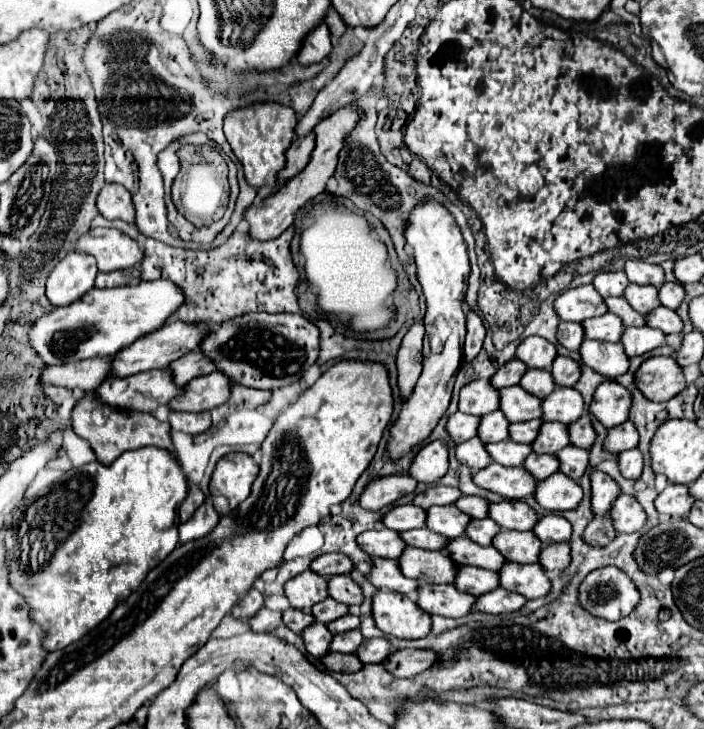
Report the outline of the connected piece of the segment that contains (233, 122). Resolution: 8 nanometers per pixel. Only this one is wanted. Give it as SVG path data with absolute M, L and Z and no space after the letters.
M277 102L253 104L247 108L237 108L225 114L223 130L227 142L231 144L235 156L245 168L245 178L251 186L261 188L265 184L275 184L277 172L285 166L285 150L293 142L293 128L297 124L295 110Z

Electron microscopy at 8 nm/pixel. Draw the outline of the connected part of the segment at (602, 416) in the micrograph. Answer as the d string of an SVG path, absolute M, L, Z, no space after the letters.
M607 380L601 386L597 386L593 400L589 404L589 412L605 428L613 428L627 420L629 406L631 406L631 394L621 384Z

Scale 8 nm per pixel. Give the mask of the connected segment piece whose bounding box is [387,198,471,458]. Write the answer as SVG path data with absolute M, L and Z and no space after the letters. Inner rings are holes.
M421 198L415 204L415 210L409 214L409 220L405 220L405 242L411 246L413 250L413 258L415 258L415 266L417 266L417 280L423 288L423 296L425 296L425 304L427 304L427 312L425 312L425 326L423 322L415 322L403 342L401 348L397 352L397 368L399 368L399 388L401 388L401 396L407 398L407 402L401 406L399 418L391 428L391 436L389 436L389 444L387 444L387 452L391 458L399 458L403 454L407 454L413 446L419 446L429 434L431 430L437 426L439 418L445 414L449 400L451 400L451 392L453 392L453 382L455 376L461 368L461 358L463 358L463 342L465 342L465 312L463 302L465 302L465 290L467 290L467 280L469 280L469 256L467 256L467 248L465 248L465 240L463 234L453 218L453 214L437 200L433 198ZM431 344L443 344L443 348L439 352L431 350Z

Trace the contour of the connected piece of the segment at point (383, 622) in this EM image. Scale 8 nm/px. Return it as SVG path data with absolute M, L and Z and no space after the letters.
M377 590L373 594L373 618L381 632L397 638L425 638L431 630L431 618L405 594Z

